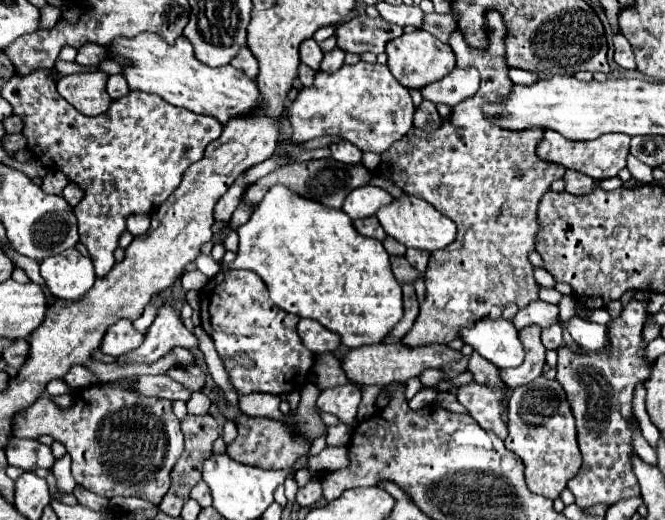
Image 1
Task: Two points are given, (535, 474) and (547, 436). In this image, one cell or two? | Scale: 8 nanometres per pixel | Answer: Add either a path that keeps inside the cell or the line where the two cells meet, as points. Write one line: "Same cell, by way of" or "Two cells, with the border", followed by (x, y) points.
Same cell, by way of (536, 455)

